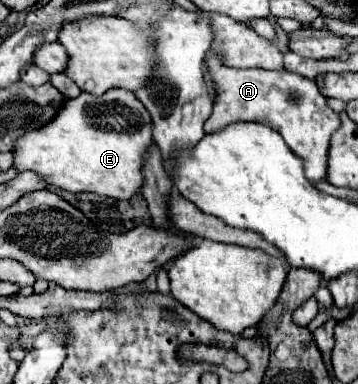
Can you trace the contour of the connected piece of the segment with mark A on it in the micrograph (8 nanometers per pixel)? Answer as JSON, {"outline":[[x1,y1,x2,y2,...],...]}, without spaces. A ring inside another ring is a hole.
{"outline":[[217,55,207,59,209,75,217,87,213,113,205,123,205,133,217,133,231,123,263,123,275,129,289,149,305,161,305,175,311,183,325,181,331,135,341,127,341,117,329,109,327,99,315,81,289,71,237,69,221,63]]}

